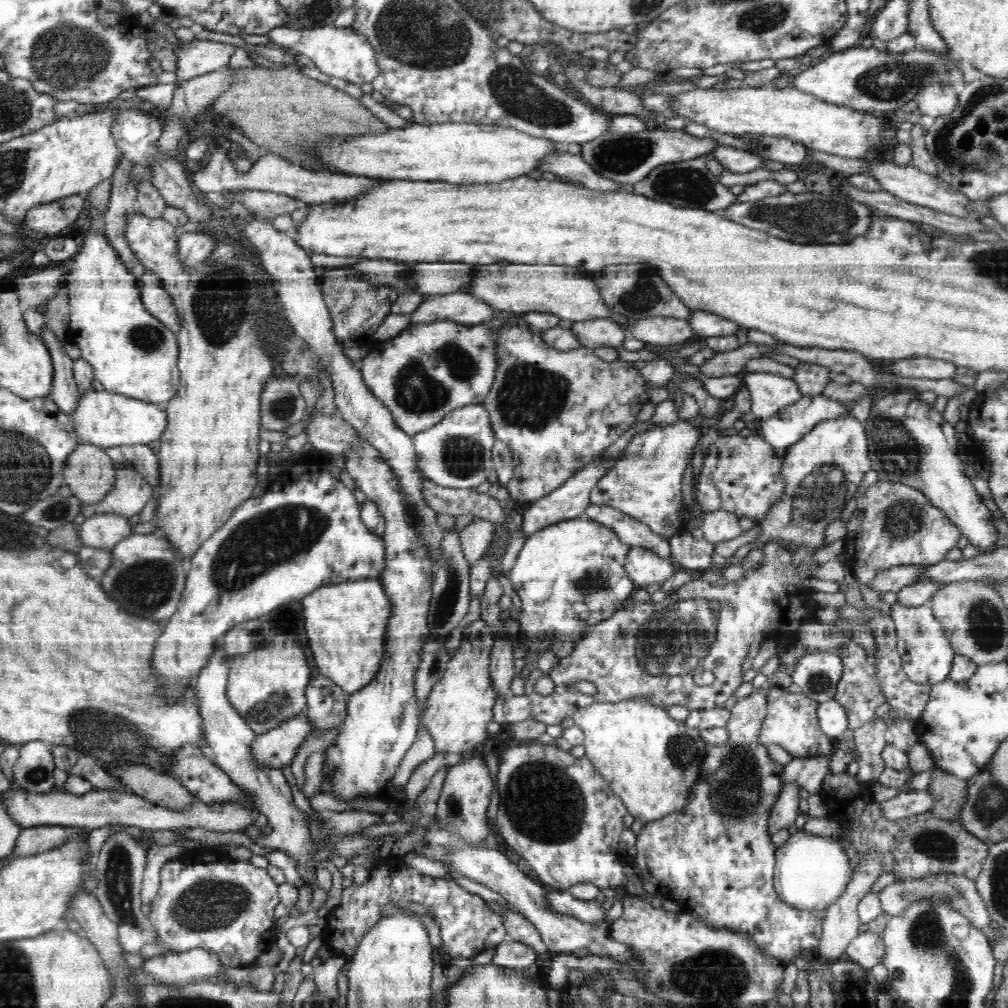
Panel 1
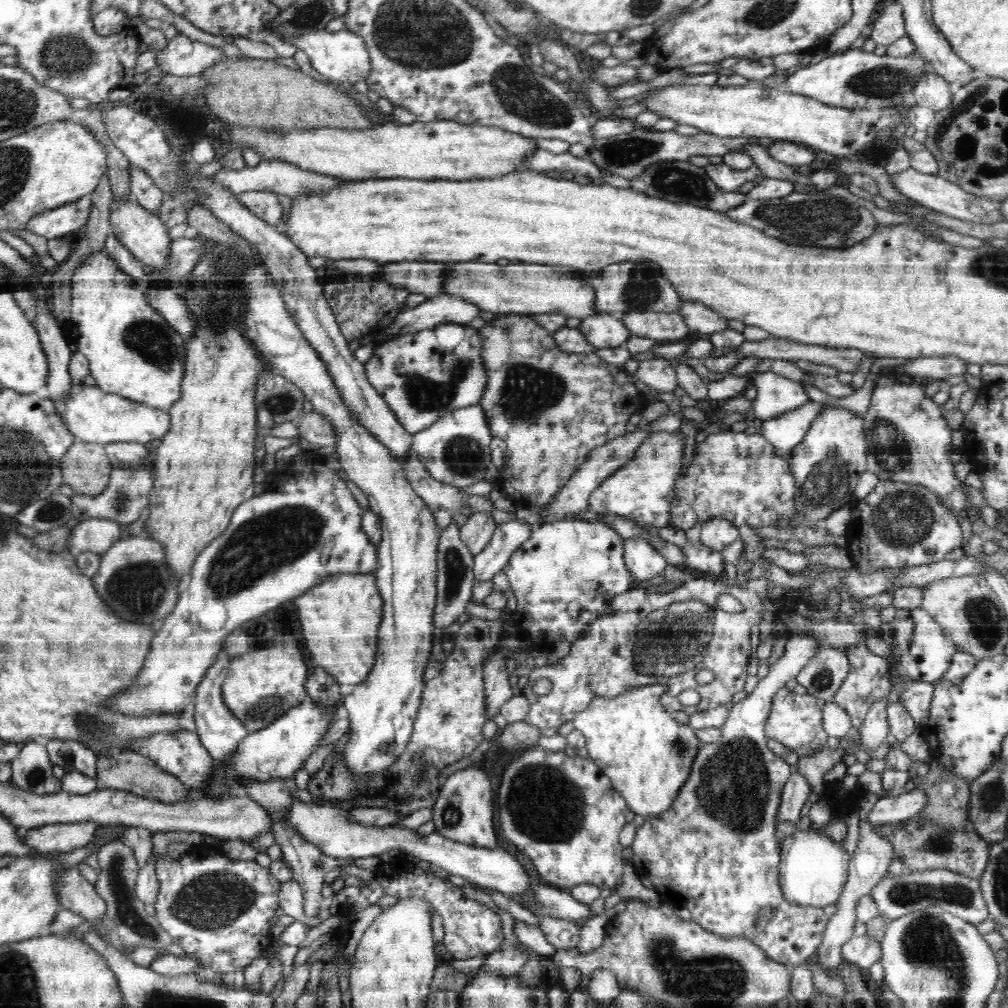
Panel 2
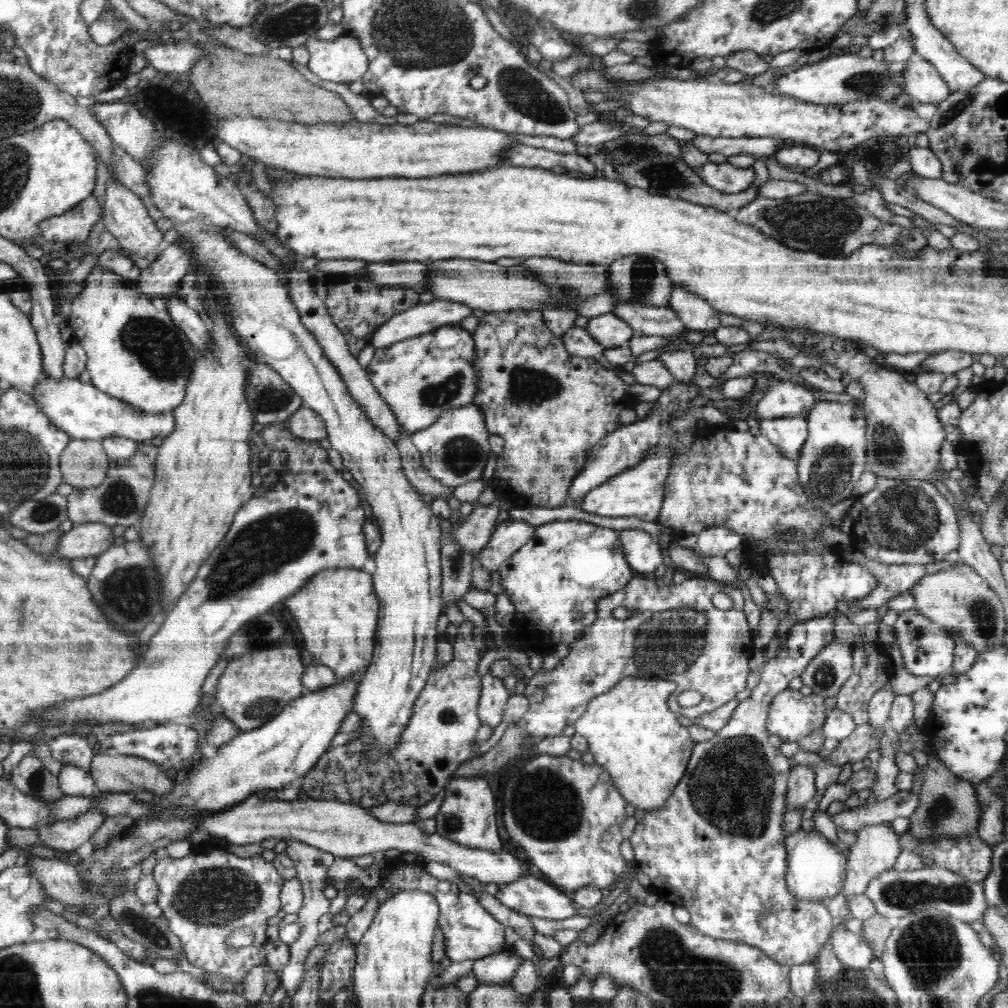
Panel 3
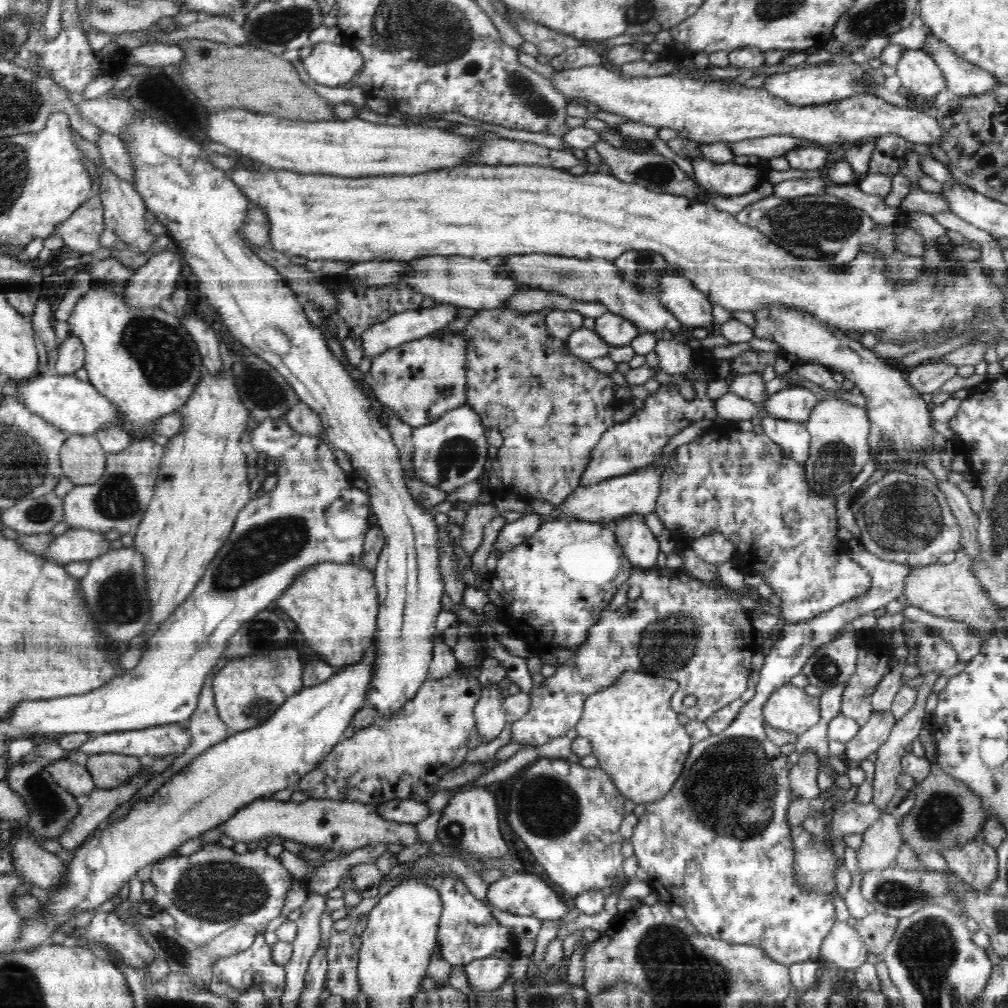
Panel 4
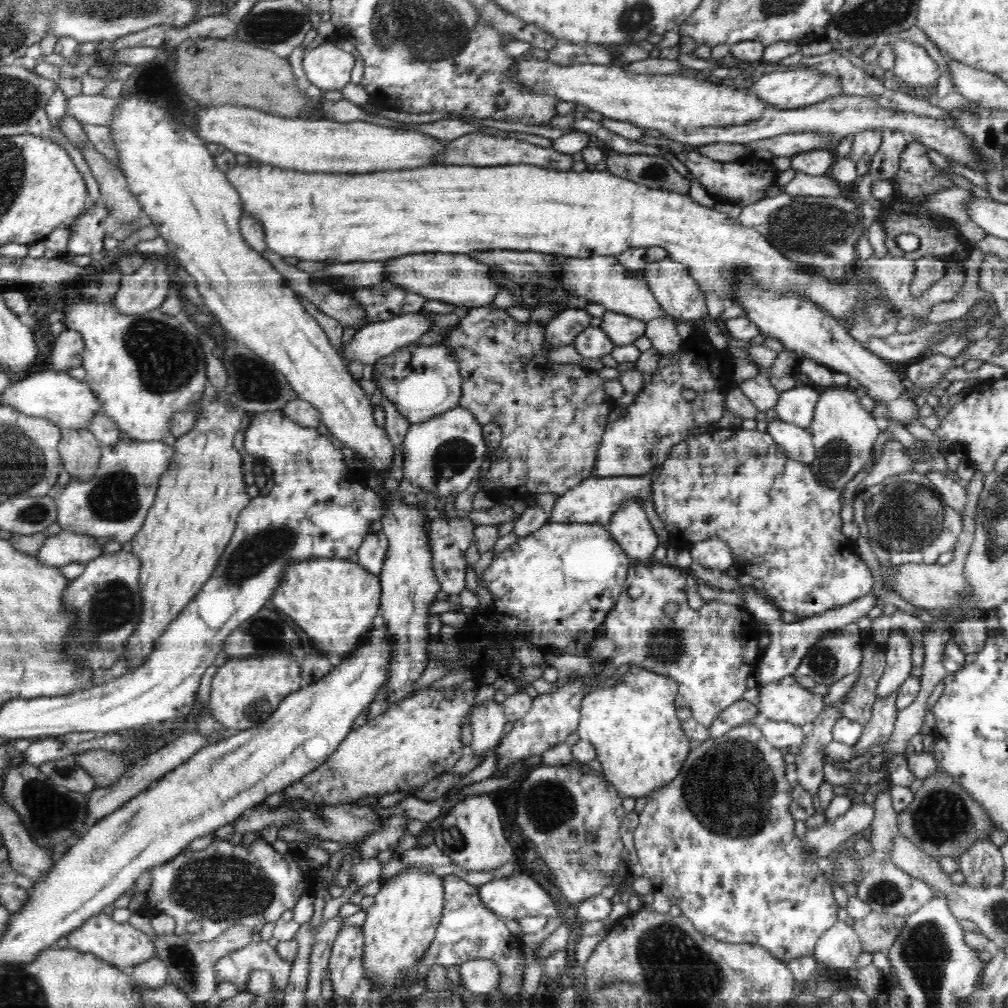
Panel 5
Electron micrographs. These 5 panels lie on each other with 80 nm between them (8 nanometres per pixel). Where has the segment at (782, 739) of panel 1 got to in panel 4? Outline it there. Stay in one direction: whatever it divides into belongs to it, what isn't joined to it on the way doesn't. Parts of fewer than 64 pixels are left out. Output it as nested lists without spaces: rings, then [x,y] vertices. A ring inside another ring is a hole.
[[[784,684],[776,688],[764,706],[765,724],[786,732],[793,732],[799,737],[818,724],[820,720],[821,697],[810,696],[804,688]]]

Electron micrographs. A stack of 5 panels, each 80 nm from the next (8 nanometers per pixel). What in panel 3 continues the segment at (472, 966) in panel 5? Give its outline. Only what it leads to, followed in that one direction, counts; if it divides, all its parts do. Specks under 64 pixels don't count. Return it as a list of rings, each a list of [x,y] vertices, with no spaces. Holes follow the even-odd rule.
[[[513,951],[494,952],[475,960],[472,974],[482,984],[508,984],[516,975],[522,957]]]

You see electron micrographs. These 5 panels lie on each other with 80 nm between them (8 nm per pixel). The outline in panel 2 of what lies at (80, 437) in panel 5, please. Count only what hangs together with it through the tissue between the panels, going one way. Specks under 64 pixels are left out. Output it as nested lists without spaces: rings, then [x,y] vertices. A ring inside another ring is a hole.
[[[77,438],[61,460],[63,484],[72,487],[74,494],[84,497],[102,494],[113,470],[104,446]]]

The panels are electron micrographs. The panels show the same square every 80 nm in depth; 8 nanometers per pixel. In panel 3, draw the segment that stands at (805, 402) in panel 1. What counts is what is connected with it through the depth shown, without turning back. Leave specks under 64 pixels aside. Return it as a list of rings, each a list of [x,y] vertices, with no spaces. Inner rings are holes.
[[[789,416],[778,419],[762,419],[760,431],[770,443],[782,450],[782,455],[798,461],[802,446],[808,440],[807,418]]]

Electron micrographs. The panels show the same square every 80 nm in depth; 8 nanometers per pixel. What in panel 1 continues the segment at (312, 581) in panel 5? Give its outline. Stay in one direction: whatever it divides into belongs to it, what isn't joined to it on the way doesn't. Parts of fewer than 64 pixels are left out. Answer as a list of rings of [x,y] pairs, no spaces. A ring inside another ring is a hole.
[[[355,579],[320,586],[302,598],[305,630],[319,674],[333,680],[350,695],[376,678],[384,658],[386,630],[392,605],[379,580]]]

